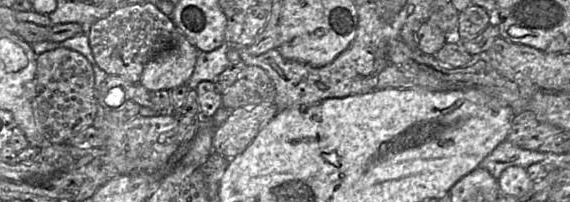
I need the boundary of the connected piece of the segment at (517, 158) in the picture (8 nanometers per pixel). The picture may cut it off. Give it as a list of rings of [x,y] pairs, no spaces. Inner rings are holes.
[[[505,140],[483,159],[479,167],[486,169],[498,180],[506,168],[510,166],[520,166],[526,169],[534,163],[544,162],[546,156],[546,153],[523,149]]]

